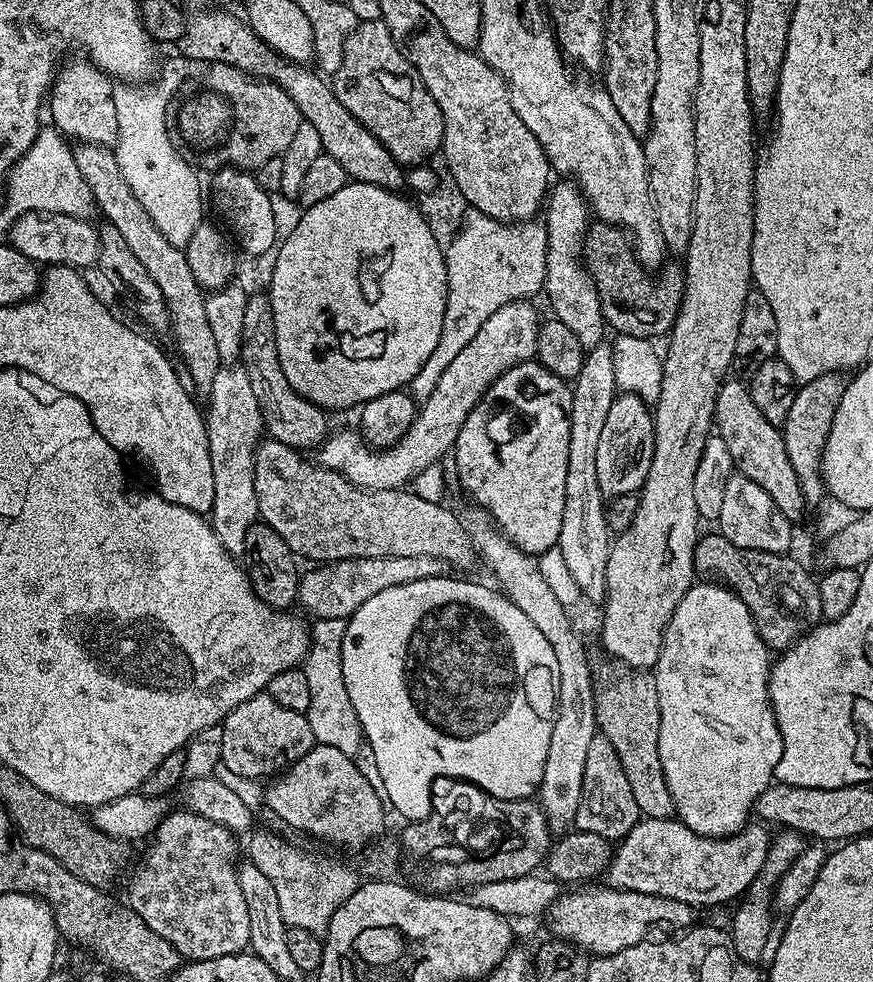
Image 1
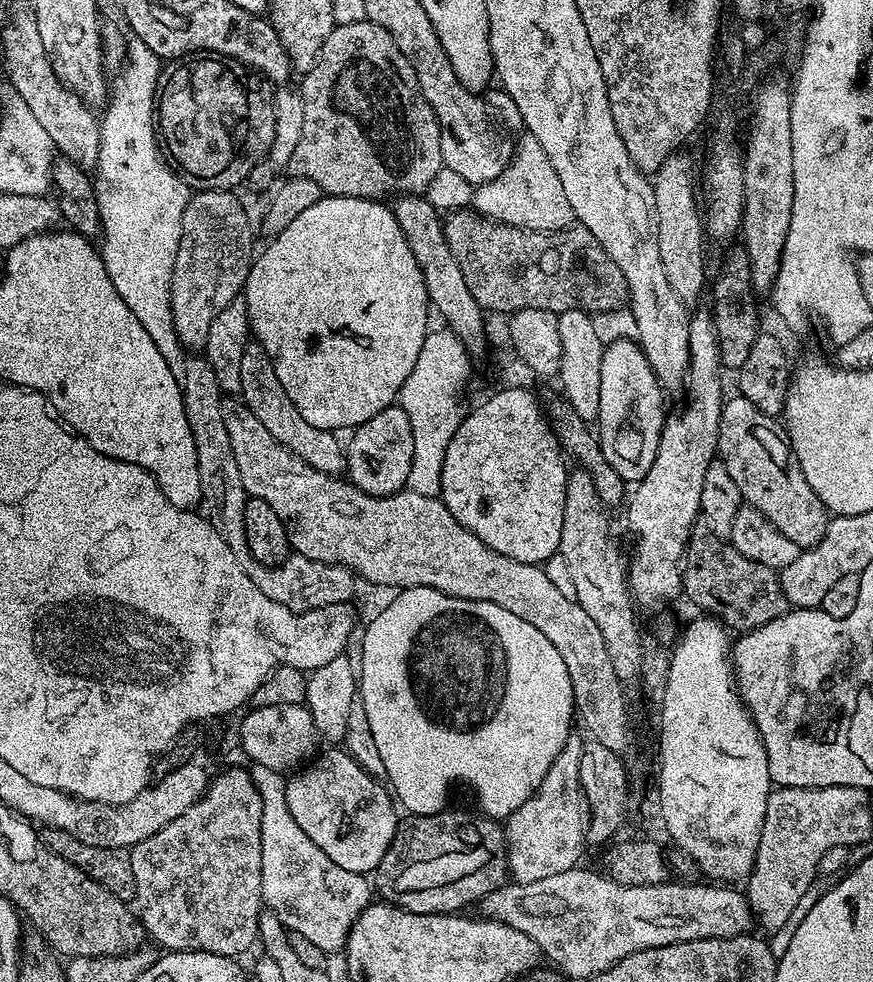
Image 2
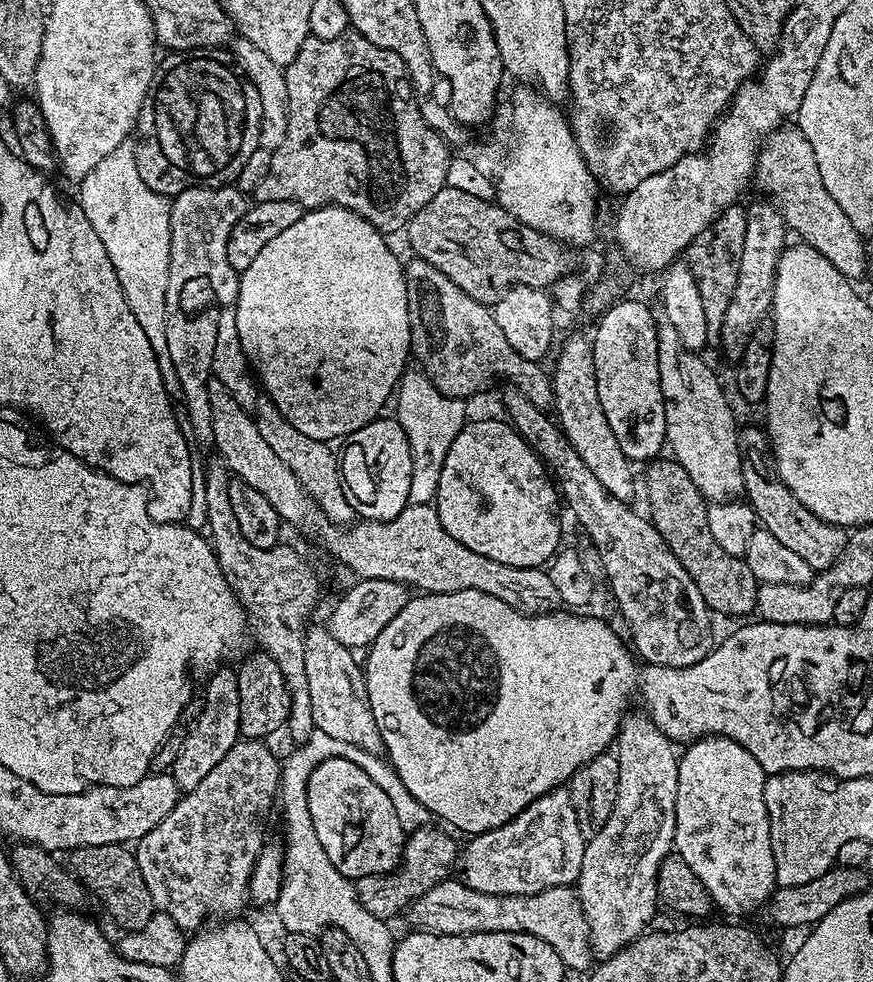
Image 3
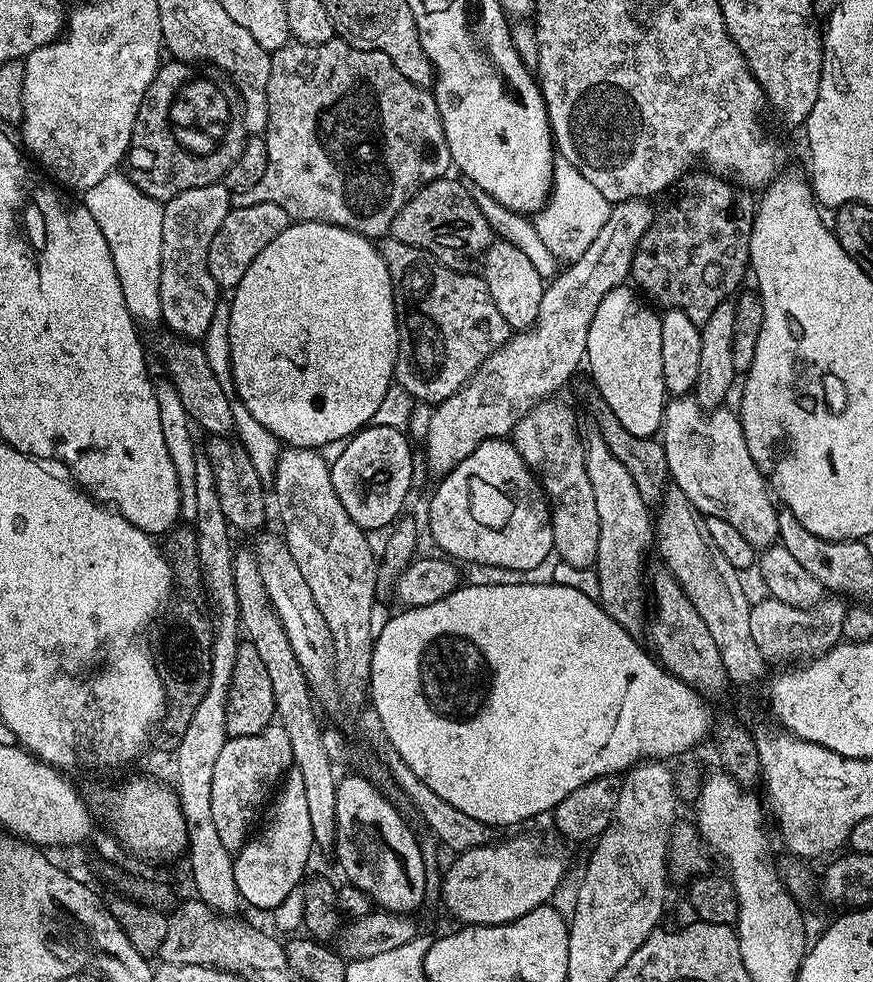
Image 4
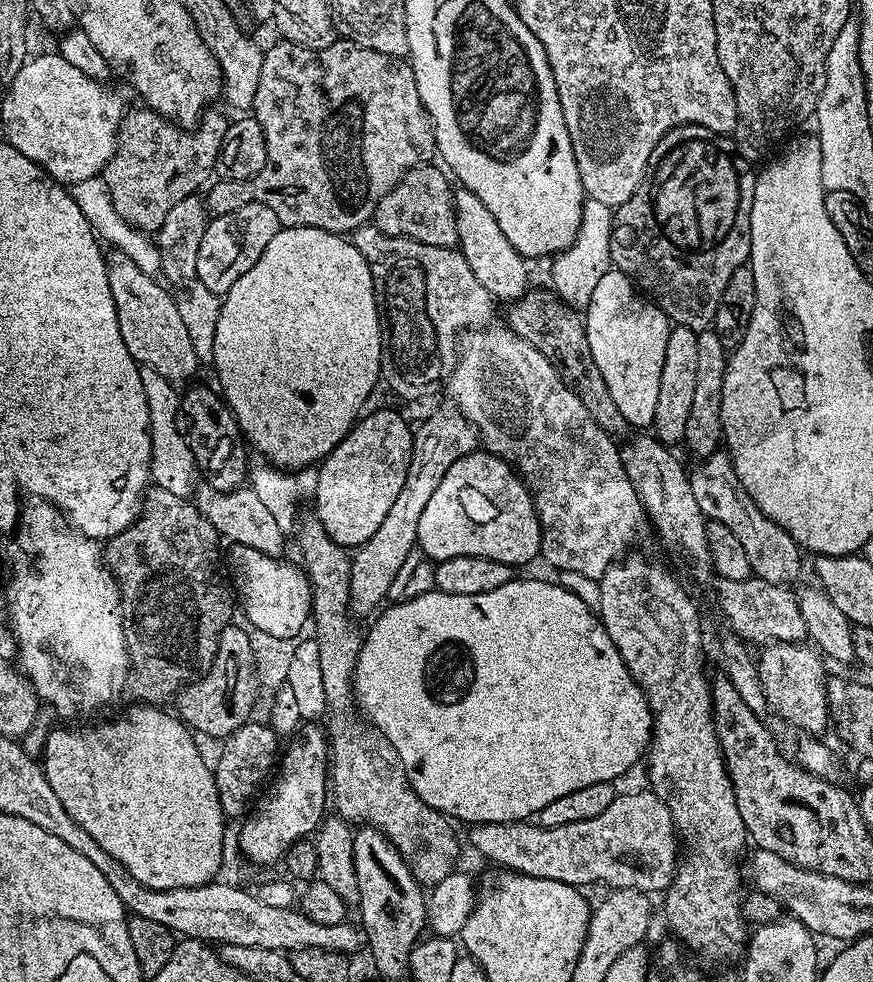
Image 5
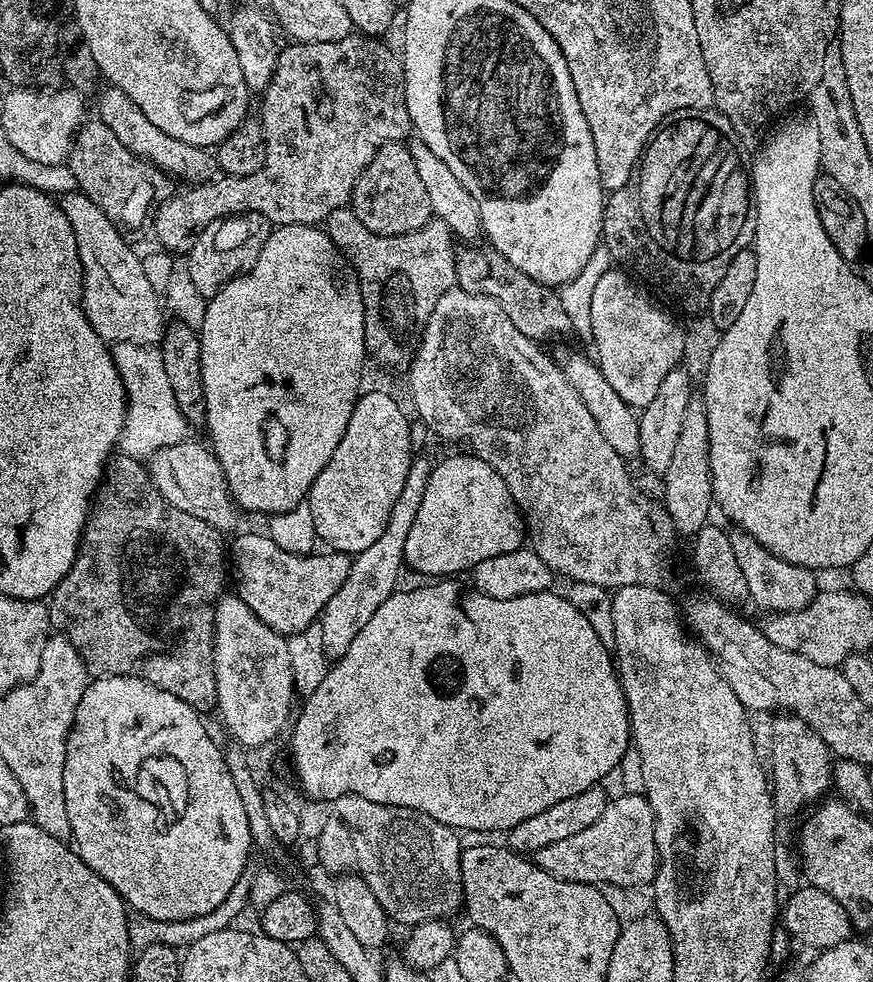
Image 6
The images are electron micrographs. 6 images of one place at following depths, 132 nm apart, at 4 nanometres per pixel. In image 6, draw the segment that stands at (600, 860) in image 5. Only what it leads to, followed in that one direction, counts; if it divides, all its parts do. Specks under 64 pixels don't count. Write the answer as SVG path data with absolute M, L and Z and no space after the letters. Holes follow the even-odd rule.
M624 792L620 796L613 795L608 801L606 810L602 810L602 818L579 834L565 838L563 842L553 842L551 846L545 846L534 854L534 862L546 874L550 874L559 880L566 882L578 882L579 884L594 884L605 886L613 884L616 888L636 888L639 884L651 885L656 879L656 843L654 842L654 814L648 805L647 795L634 792Z

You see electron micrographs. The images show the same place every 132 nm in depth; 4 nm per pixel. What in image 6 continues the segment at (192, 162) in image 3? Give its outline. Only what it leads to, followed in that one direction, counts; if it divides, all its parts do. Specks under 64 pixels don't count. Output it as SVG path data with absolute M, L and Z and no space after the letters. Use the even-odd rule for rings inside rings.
M99 122L85 123L76 133L72 154L66 161L69 170L76 176L77 187L84 191L121 230L140 228L149 223L157 207L173 195L173 177L155 168L118 142L114 130Z

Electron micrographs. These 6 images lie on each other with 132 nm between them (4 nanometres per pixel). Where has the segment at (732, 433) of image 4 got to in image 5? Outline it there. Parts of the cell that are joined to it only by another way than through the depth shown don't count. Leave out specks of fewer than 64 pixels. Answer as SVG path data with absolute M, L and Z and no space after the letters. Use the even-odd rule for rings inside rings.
M717 450L703 457L696 469L692 468L688 473L690 490L694 490L694 499L698 501L698 510L708 520L722 522L722 526L738 537L738 542L746 550L746 559L752 567L753 576L766 582L791 585L792 579L800 572L800 556L802 549L799 544L774 522L758 510L754 498L746 494L742 482L738 482L738 474L734 474L732 459L727 451Z

